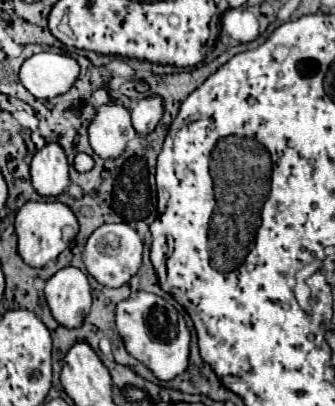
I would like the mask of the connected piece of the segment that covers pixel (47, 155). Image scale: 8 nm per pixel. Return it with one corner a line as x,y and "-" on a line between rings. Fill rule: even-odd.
49,142
37,154
31,162
31,180
33,188
41,196
59,196
69,184
69,162
59,142

